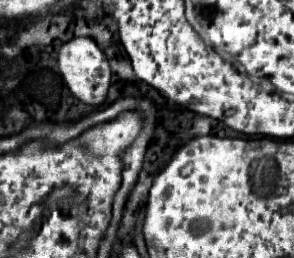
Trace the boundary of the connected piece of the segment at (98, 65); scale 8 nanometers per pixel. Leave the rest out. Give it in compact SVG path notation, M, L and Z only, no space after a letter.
M92 38L66 42L58 56L60 72L70 92L86 104L102 104L110 86L110 66Z

